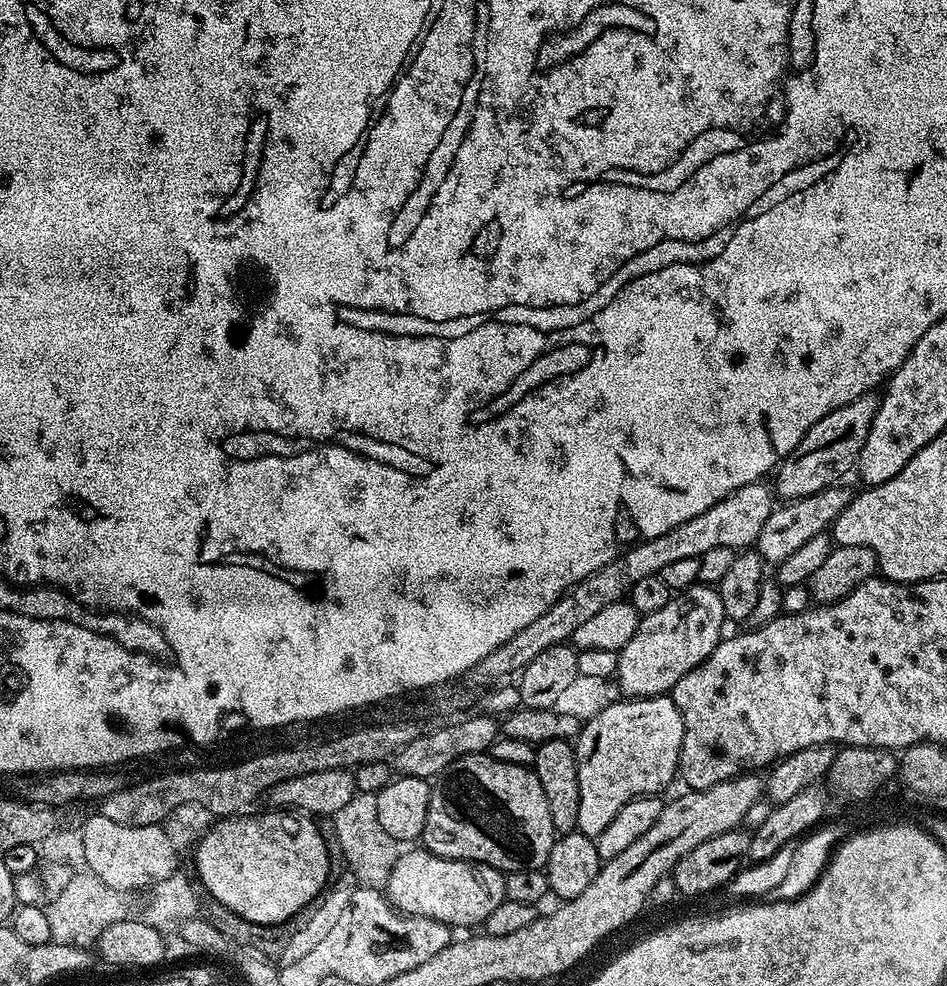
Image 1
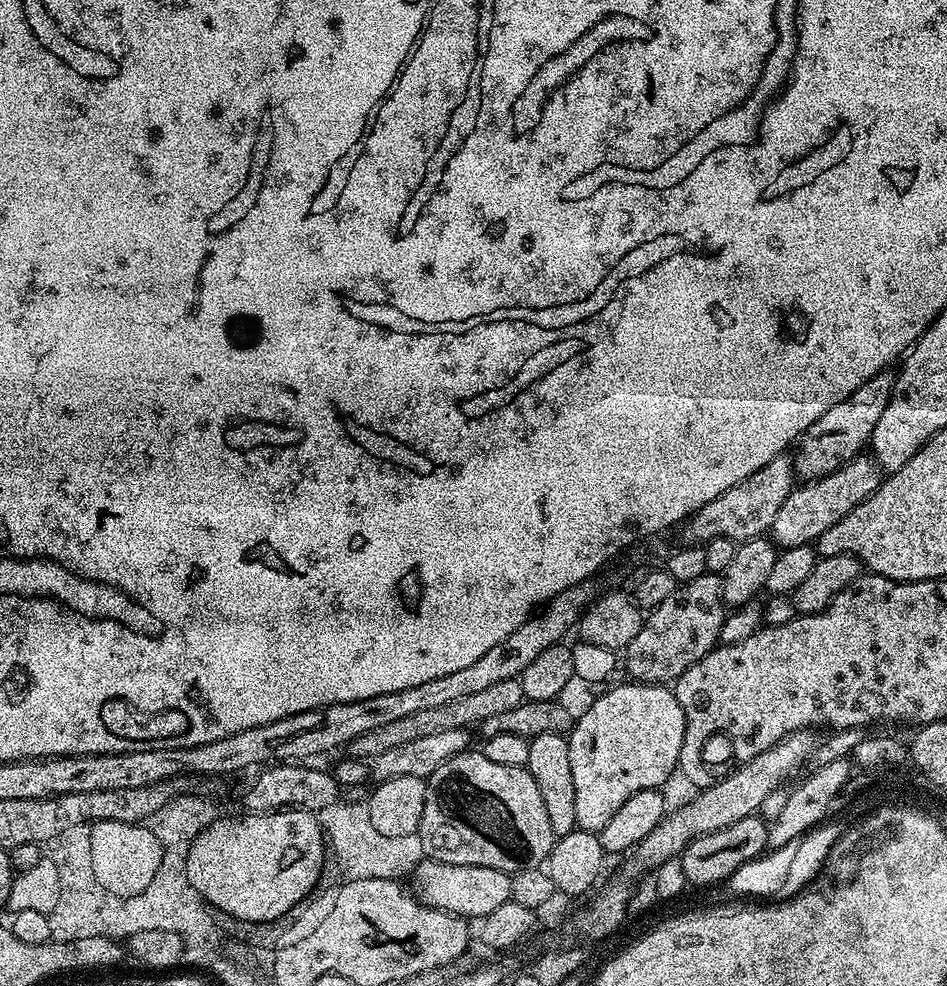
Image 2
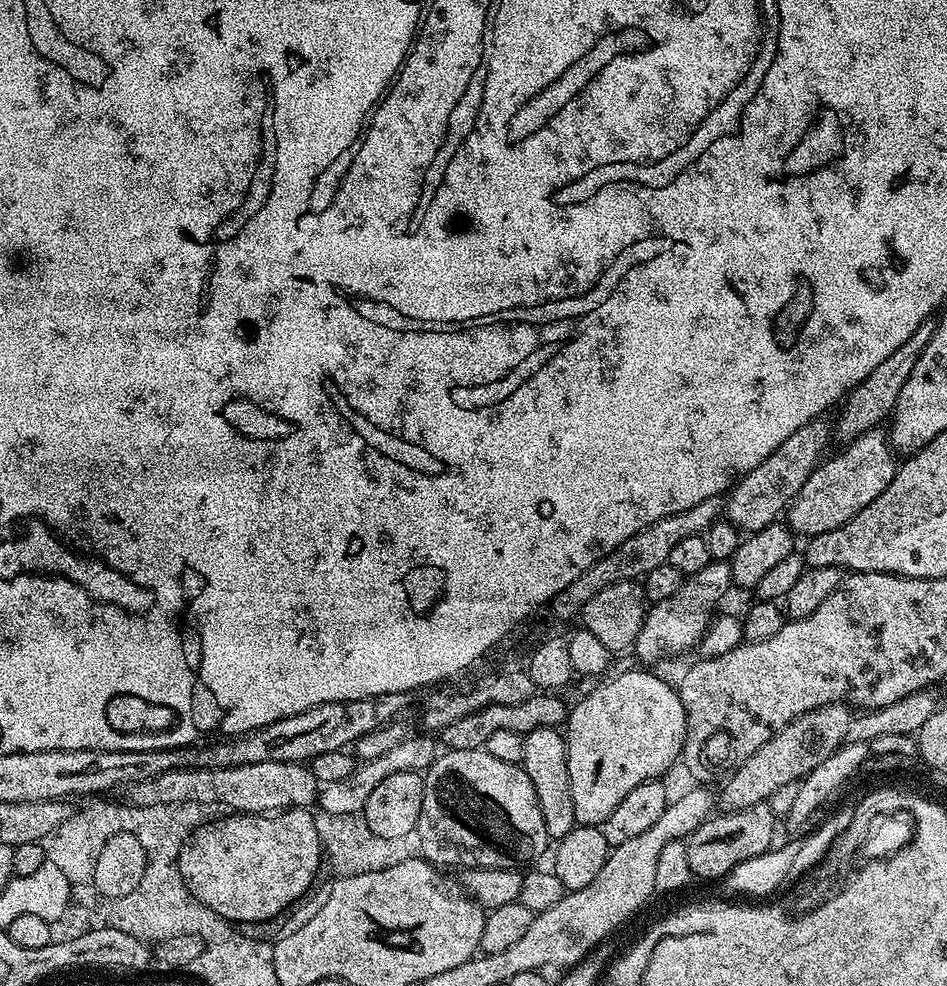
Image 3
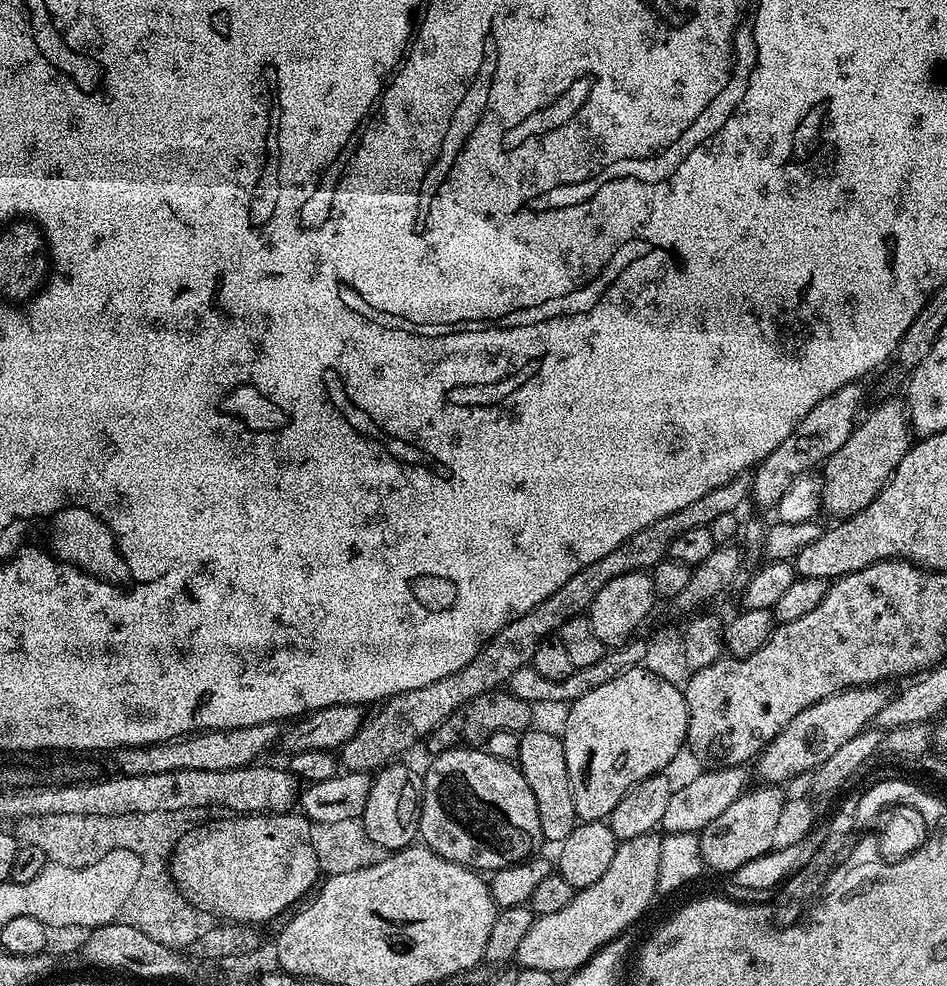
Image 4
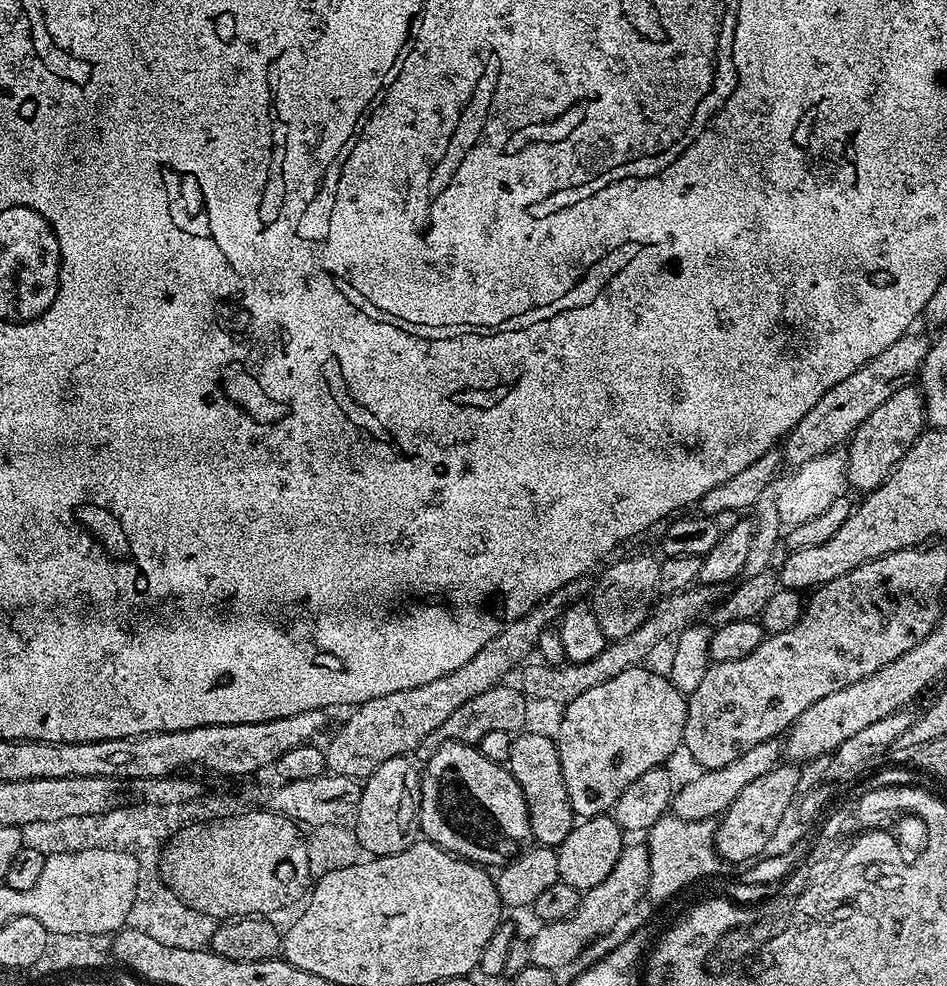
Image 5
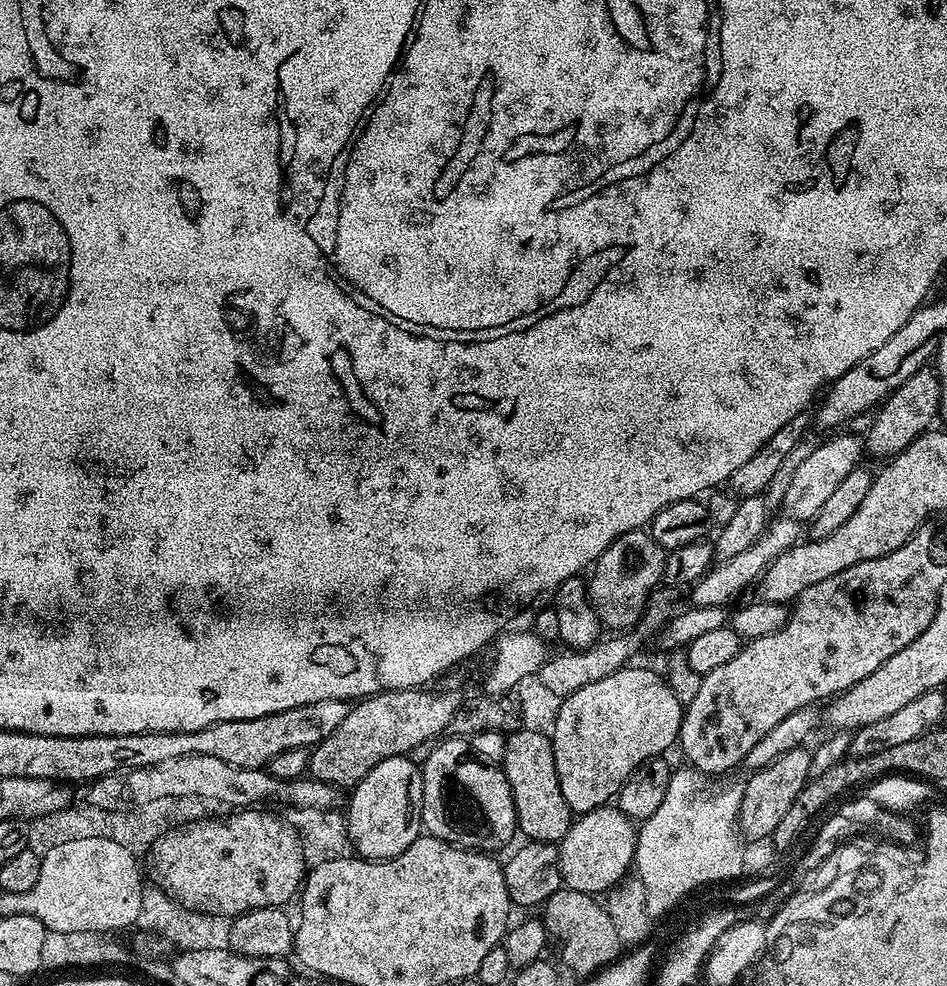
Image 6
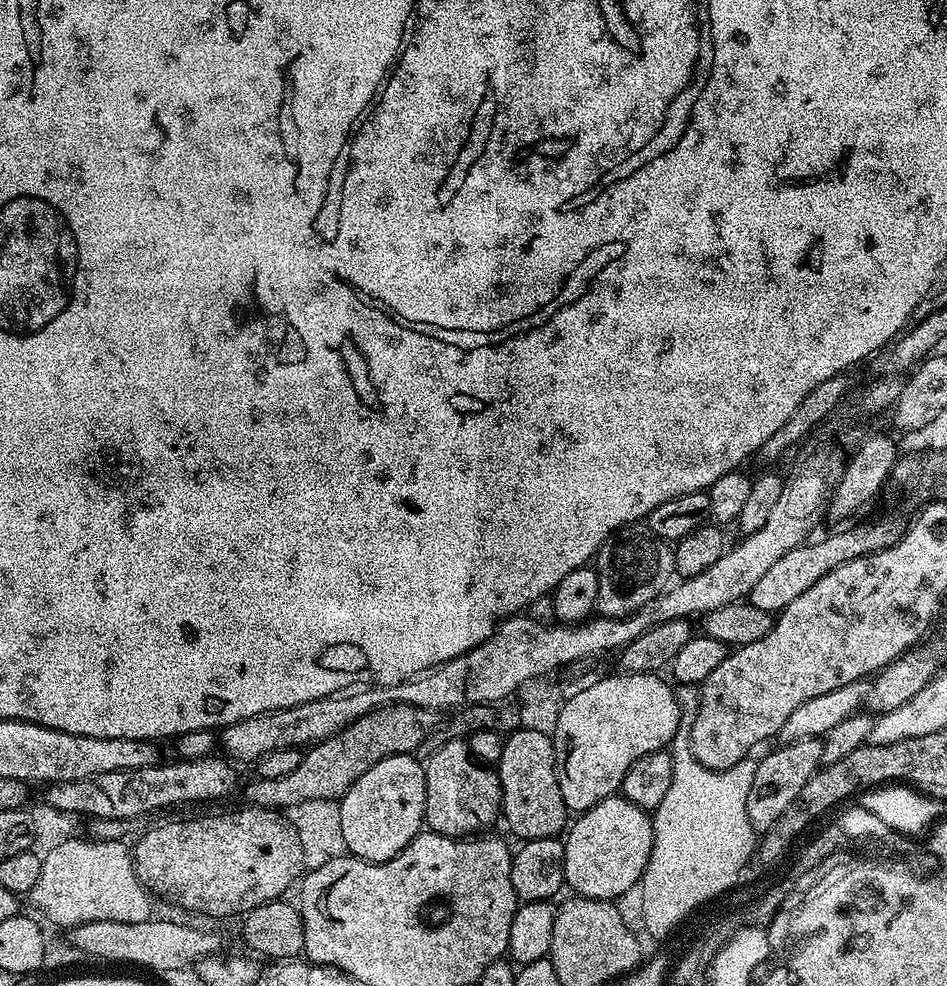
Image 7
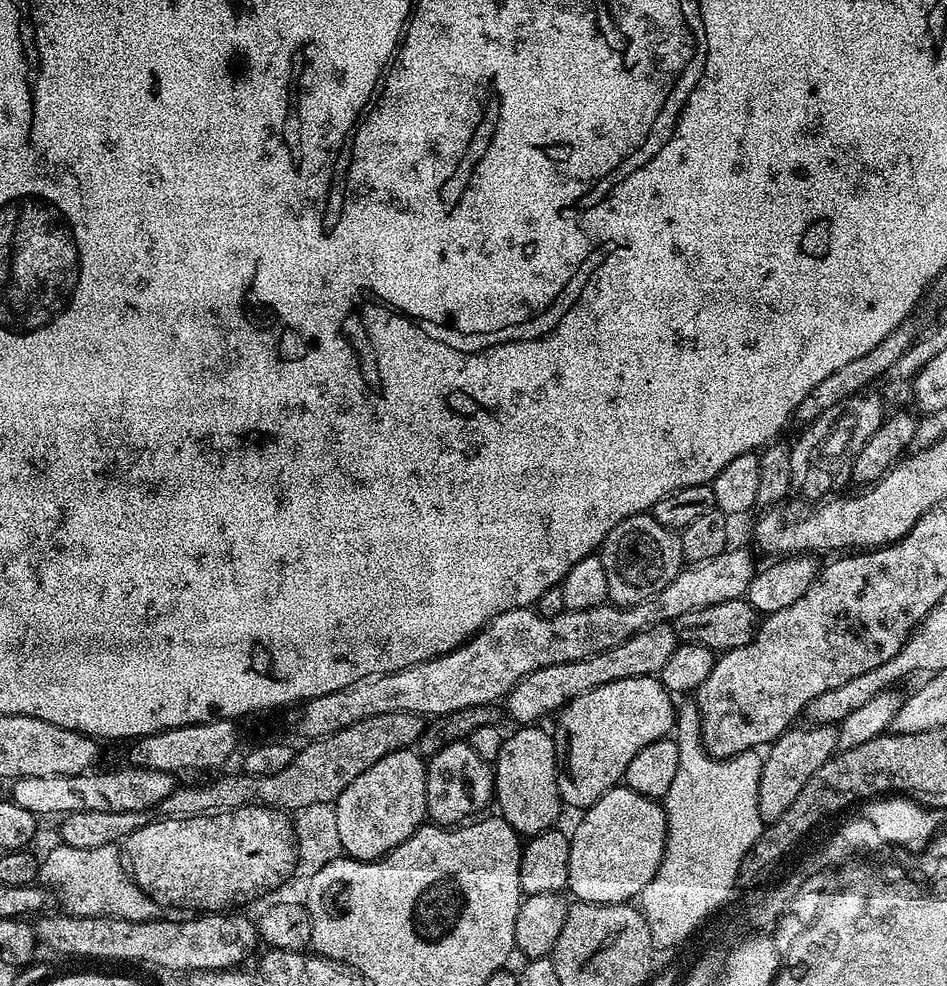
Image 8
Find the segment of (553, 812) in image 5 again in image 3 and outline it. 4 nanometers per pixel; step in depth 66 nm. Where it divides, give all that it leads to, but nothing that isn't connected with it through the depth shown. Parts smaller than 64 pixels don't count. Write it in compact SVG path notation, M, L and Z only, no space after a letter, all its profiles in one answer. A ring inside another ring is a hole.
M539 728L524 736L524 762L526 775L538 794L538 810L542 810L542 822L546 822L546 834L553 841L560 841L570 830L577 827L574 818L574 794L570 794L570 766L568 765L568 741L560 728Z

